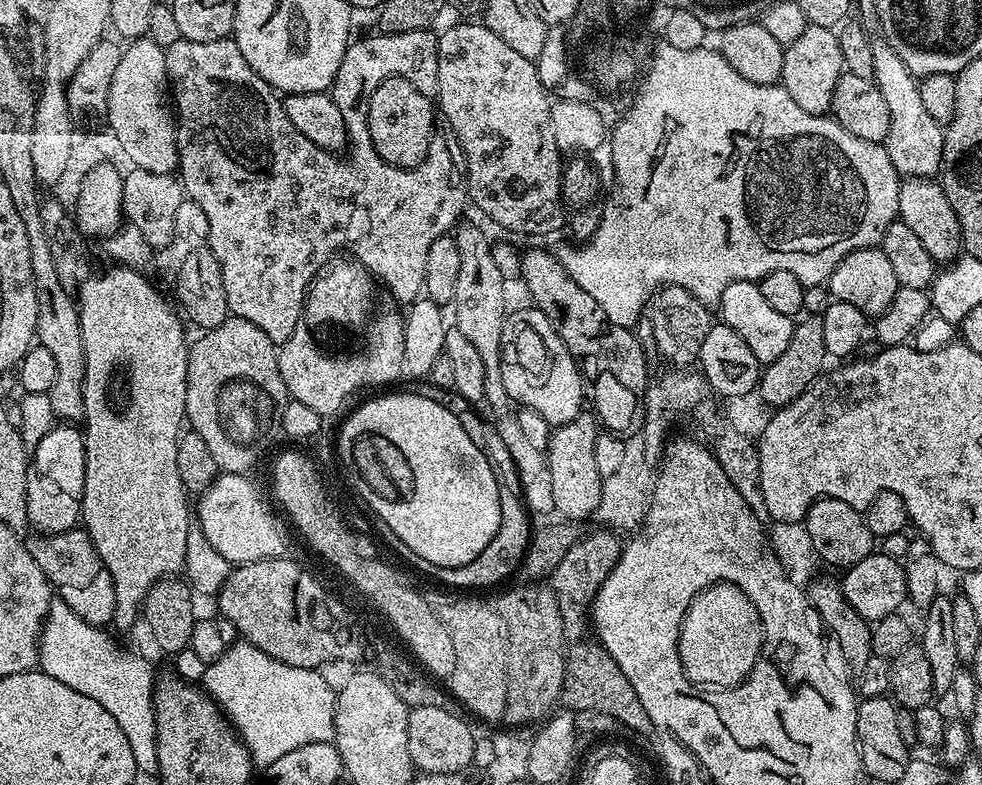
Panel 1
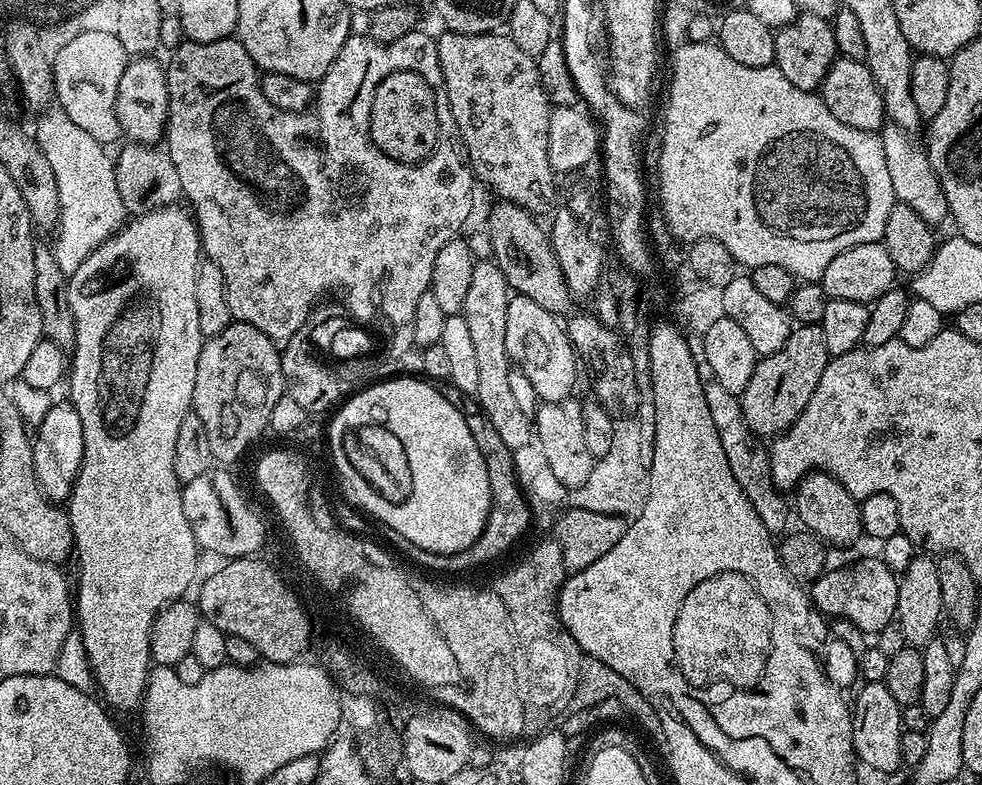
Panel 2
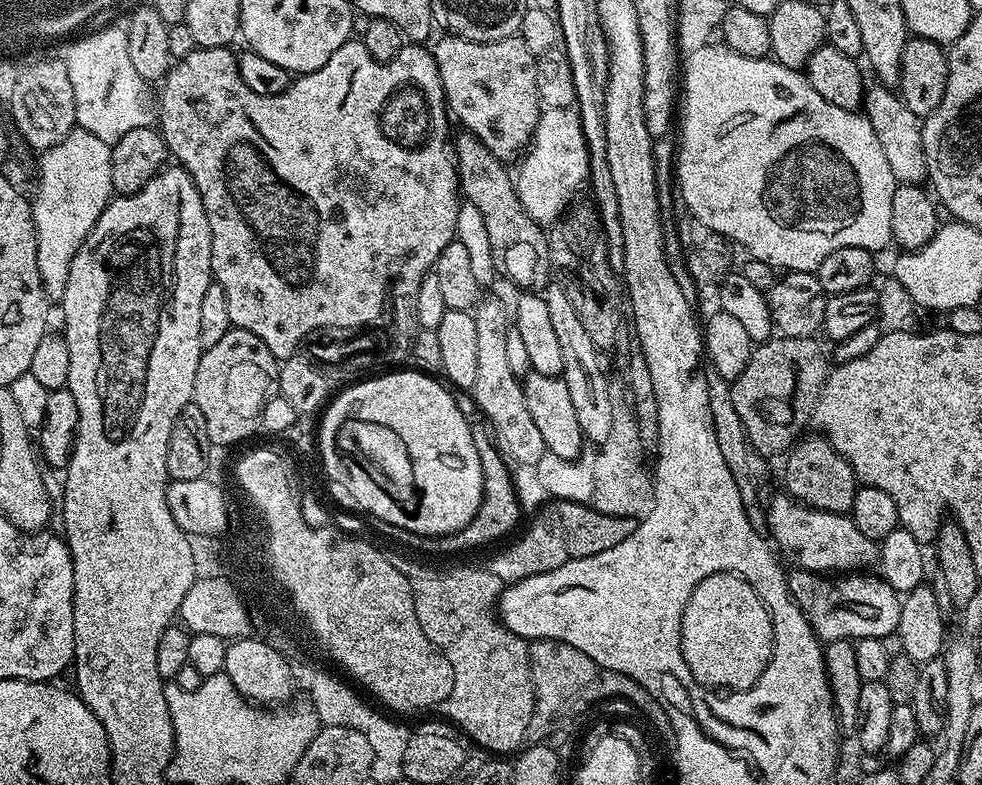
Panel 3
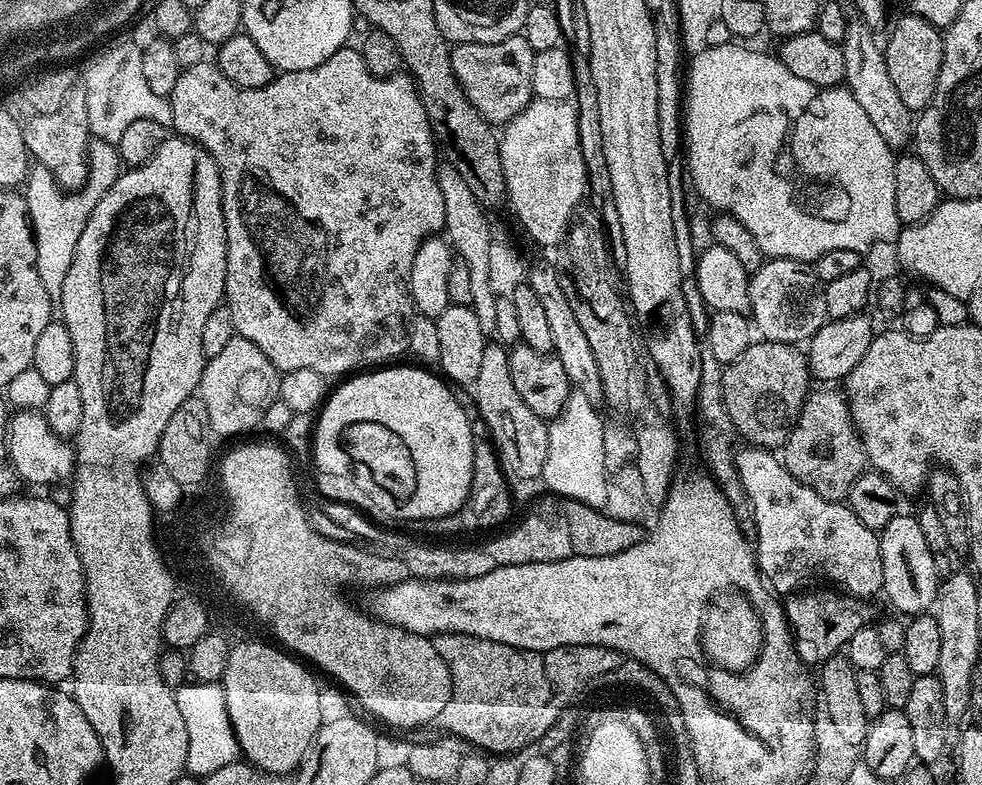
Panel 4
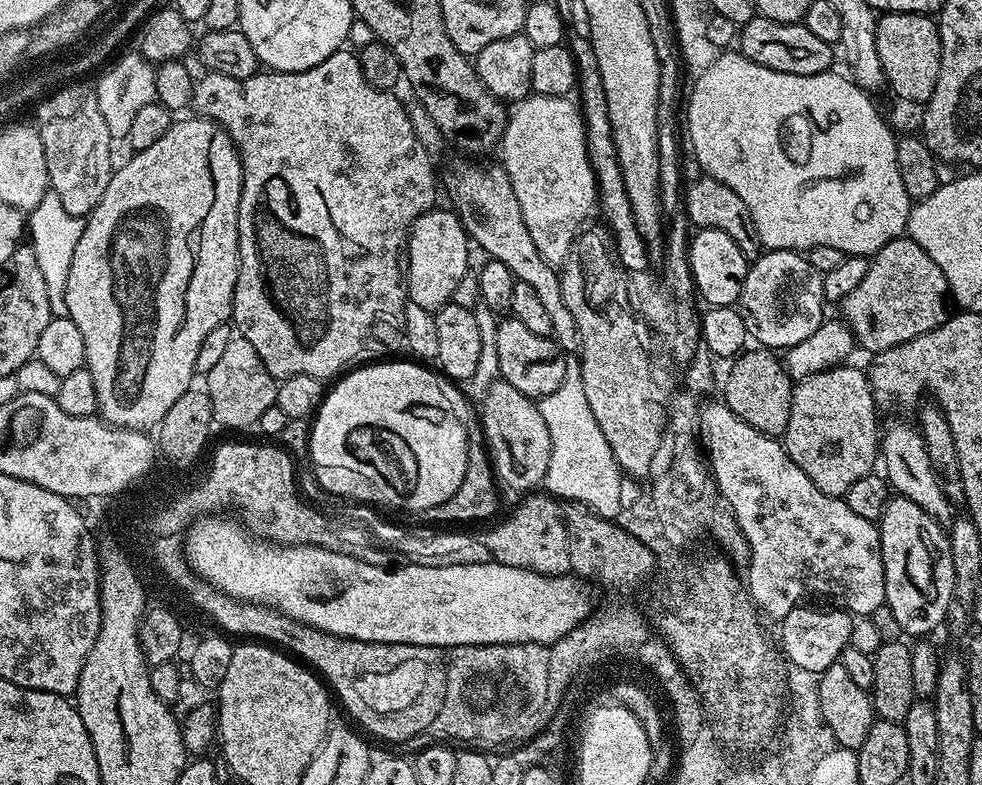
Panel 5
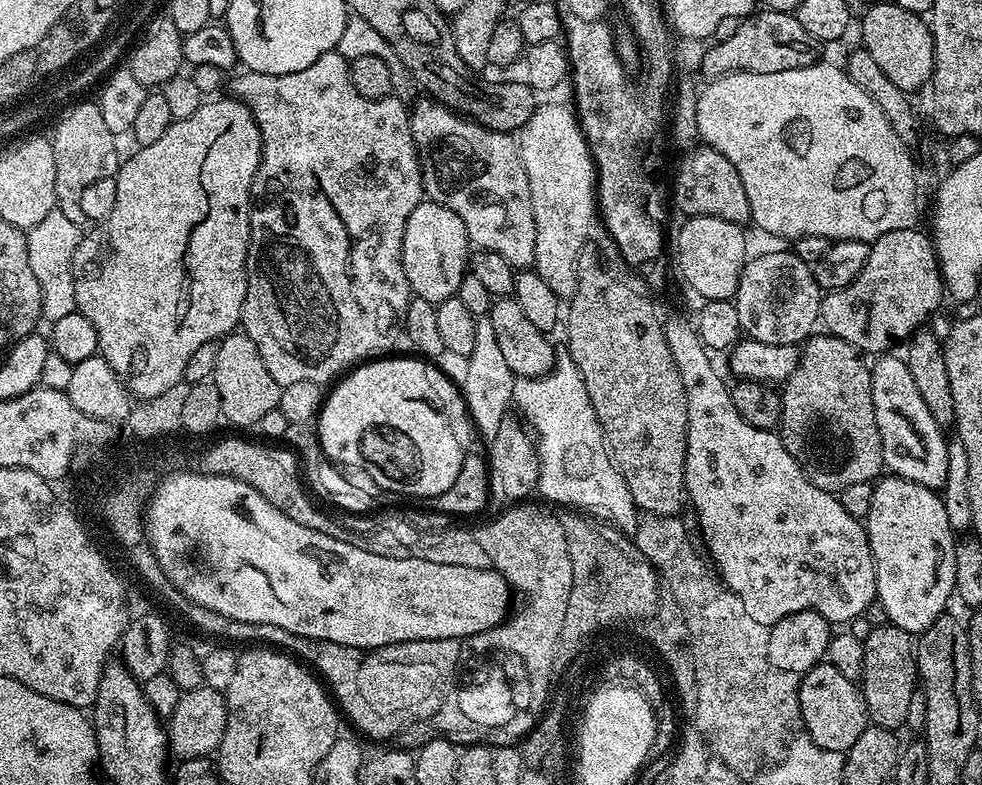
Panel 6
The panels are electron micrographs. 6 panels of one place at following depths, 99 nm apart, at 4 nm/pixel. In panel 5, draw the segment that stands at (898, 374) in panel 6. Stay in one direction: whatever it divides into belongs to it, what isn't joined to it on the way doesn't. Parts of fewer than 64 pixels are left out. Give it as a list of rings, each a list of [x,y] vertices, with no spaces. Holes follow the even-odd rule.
[[[892,424],[885,427],[880,441],[882,453],[883,475],[886,477],[891,491],[915,502],[942,525],[948,526],[954,519],[954,505],[946,498],[940,485],[938,474],[934,474],[934,466],[930,466],[930,454],[926,454],[926,442],[920,436],[919,427],[912,424]]]

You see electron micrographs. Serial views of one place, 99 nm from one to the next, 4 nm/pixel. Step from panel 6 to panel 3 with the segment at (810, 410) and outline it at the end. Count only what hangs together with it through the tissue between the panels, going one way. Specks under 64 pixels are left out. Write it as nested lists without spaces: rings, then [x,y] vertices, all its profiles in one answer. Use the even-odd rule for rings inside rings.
[[[812,434],[809,440],[801,439],[792,445],[784,464],[784,488],[787,495],[793,496],[807,508],[817,508],[823,512],[851,513],[858,481],[850,462],[842,458],[830,446],[830,442],[819,434]]]

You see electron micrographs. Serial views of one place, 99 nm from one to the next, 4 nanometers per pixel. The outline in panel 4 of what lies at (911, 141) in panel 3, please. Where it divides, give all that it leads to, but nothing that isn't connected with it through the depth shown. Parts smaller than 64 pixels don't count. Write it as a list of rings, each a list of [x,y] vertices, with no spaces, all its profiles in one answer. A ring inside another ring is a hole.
[[[858,16],[851,17],[846,28],[846,37],[843,39],[843,61],[845,63],[845,87],[858,106],[869,115],[870,122],[878,129],[878,134],[886,138],[886,142],[893,150],[900,150],[904,143],[911,141],[914,136],[912,113],[903,105],[890,74],[887,73],[883,47],[876,40],[875,31]]]

